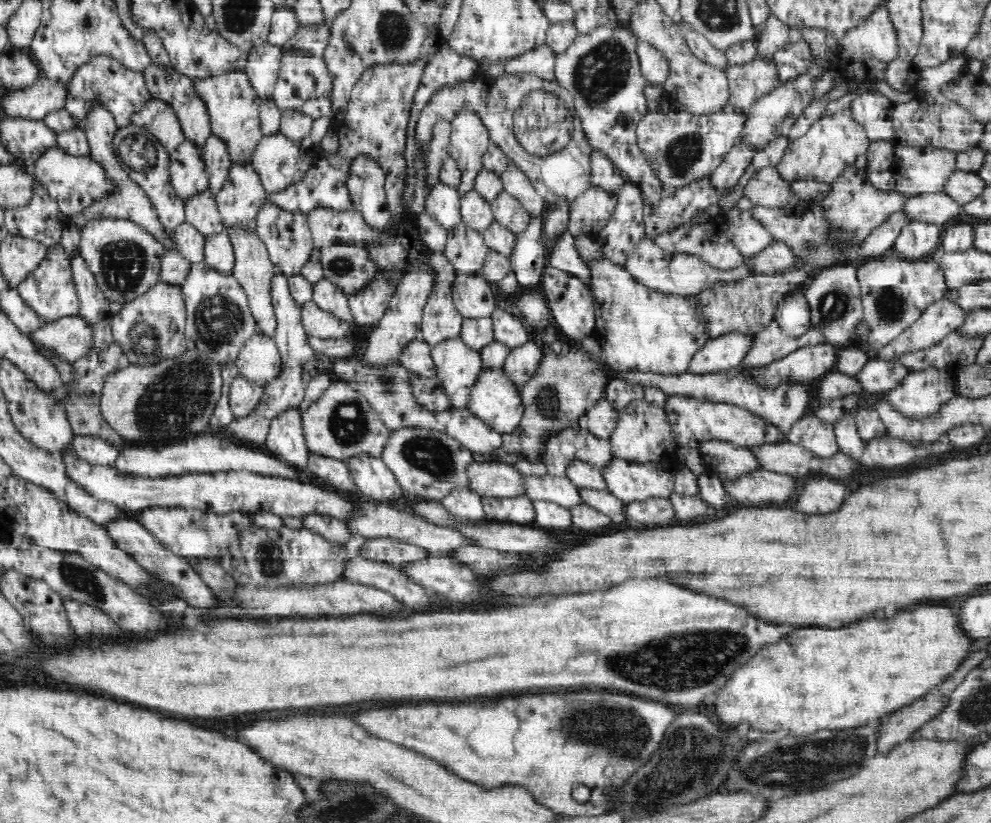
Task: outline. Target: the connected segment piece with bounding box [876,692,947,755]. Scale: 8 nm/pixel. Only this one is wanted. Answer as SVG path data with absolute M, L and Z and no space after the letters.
M938 692L926 694L910 706L902 707L880 721L876 734L878 754L888 755L896 746L910 741L926 721L936 716L946 701L947 695Z

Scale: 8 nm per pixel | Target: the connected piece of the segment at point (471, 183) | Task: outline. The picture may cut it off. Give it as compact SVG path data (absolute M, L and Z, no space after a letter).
M468 107L461 108L451 120L451 136L449 156L452 157L461 172L461 181L457 186L458 194L464 198L466 194L475 190L476 178L483 169L483 156L491 145L490 134L486 125L482 123L480 115Z

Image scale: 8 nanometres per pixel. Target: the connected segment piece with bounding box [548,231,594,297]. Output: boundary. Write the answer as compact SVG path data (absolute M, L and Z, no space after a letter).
M568 231L564 232L564 235L557 242L555 242L554 248L551 248L548 251L548 266L556 268L558 271L566 272L570 276L574 277L574 279L580 281L580 283L586 286L587 290L592 293L593 297L592 290L594 290L594 287L592 287L590 270L586 267L586 262L584 262L579 256L574 244L574 237L572 237Z

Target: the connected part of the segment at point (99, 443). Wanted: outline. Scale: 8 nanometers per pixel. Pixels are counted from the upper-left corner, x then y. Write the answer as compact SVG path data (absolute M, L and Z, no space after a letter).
M74 436L70 449L80 462L90 466L111 466L120 454L113 446L95 436Z

